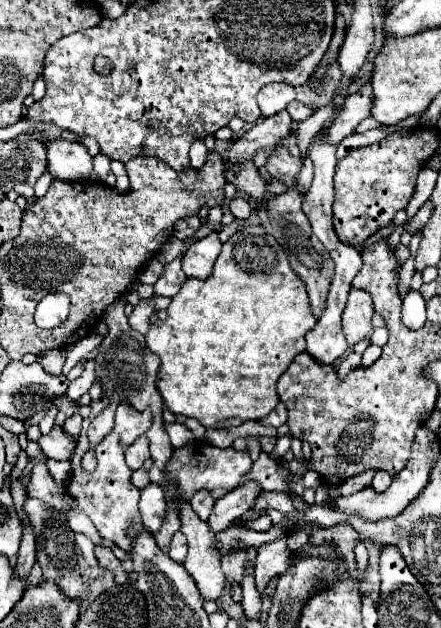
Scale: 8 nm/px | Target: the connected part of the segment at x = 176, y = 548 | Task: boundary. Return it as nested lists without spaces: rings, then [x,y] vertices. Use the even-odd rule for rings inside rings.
[[[178,531],[178,533],[172,537],[172,545],[170,545],[168,557],[170,557],[172,561],[176,561],[176,563],[182,563],[184,557],[186,557],[186,551],[188,551],[188,547],[186,547],[186,537],[184,537],[182,531]]]

